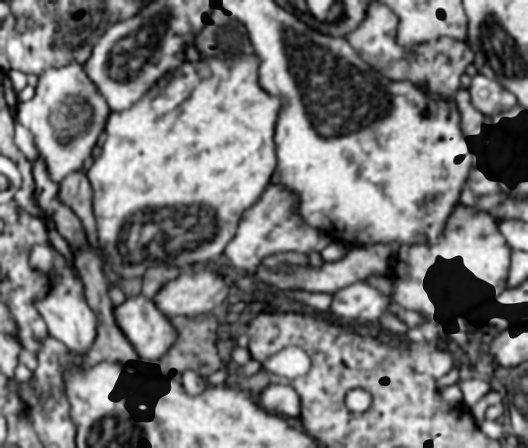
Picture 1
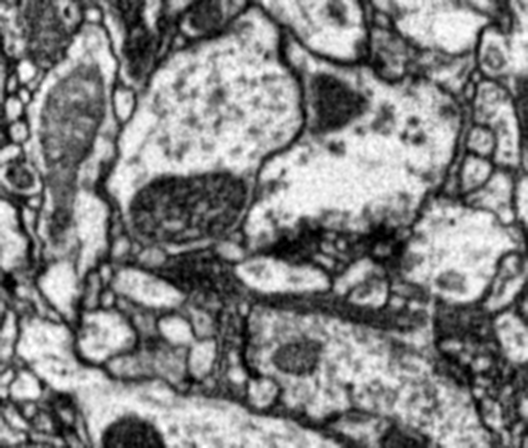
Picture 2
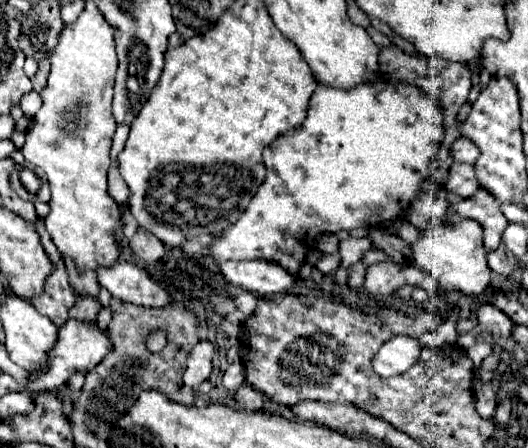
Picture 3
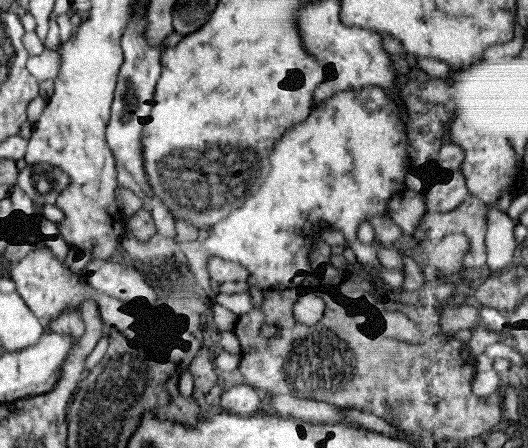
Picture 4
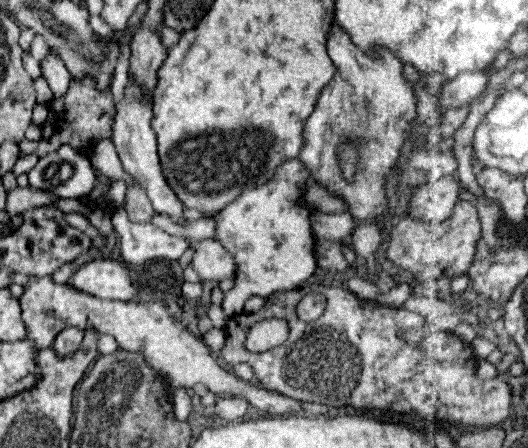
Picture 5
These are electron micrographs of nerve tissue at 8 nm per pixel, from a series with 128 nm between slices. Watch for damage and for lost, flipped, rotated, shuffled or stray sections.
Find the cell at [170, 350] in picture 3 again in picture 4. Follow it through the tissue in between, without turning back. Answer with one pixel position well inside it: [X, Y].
[109, 407]

